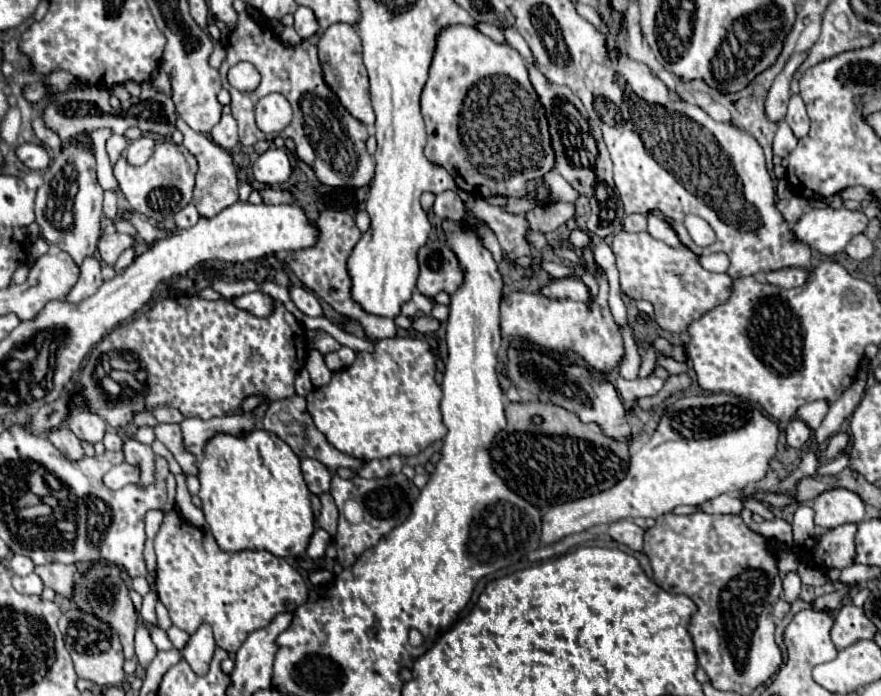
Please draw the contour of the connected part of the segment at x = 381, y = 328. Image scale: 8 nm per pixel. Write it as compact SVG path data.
M325 209L319 213L315 227L319 229L319 237L317 243L313 247L307 249L299 249L299 251L289 251L285 257L287 267L297 275L297 279L311 289L317 297L321 297L323 301L327 301L335 311L353 317L357 321L361 321L365 333L371 339L387 339L387 337L395 337L397 335L397 325L393 319L385 319L385 317L375 317L365 313L357 303L353 303L351 299L351 279L347 275L345 263L347 257L351 253L351 249L355 247L355 243L361 237L361 231L355 225L355 219L349 213L341 213L335 209Z

